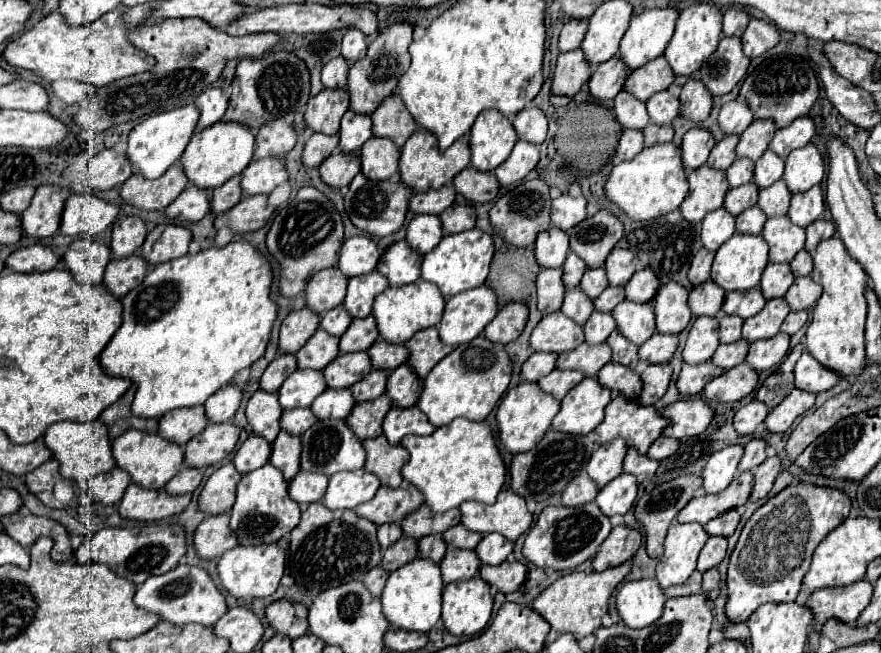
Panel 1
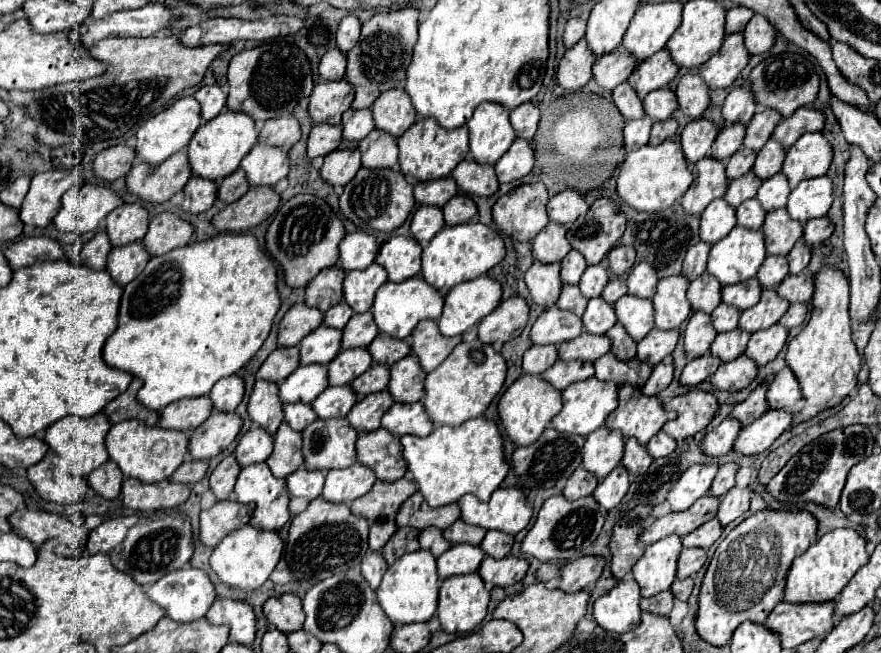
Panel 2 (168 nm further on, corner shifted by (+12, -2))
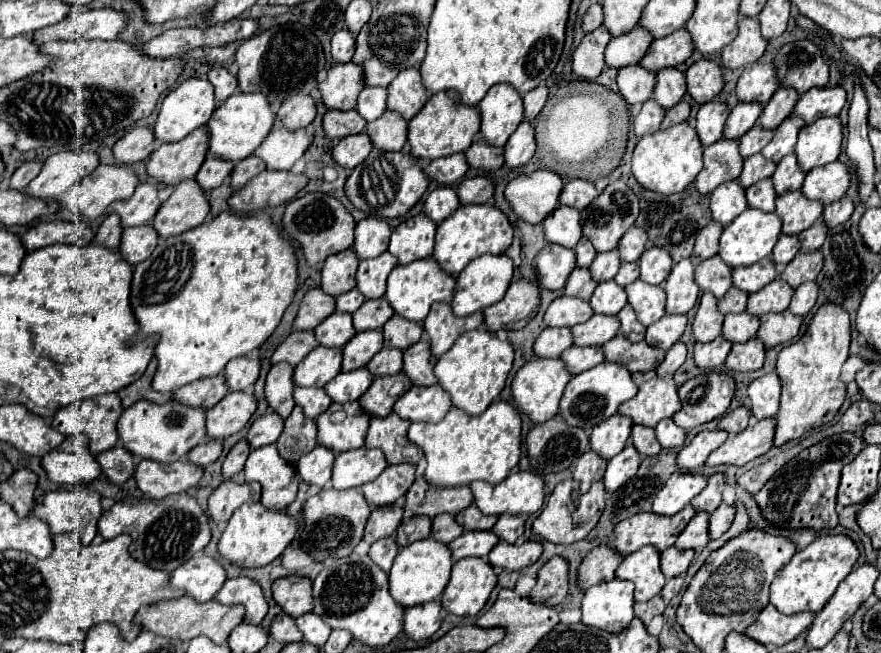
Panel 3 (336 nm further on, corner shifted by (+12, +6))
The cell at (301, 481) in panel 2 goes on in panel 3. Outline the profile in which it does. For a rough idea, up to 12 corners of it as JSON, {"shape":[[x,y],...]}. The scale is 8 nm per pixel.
{"shape":[[323,445],[295,467],[301,481],[323,487],[331,479],[335,453]]}

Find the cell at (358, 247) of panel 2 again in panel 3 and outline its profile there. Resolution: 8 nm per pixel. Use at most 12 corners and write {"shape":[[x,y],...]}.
{"shape":[[367,217],[355,227],[353,249],[359,259],[387,251],[391,227]]}

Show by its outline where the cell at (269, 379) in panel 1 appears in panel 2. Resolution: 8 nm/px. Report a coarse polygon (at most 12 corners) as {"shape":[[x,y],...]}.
{"shape":[[279,347],[257,379],[281,383],[299,367],[299,347]]}

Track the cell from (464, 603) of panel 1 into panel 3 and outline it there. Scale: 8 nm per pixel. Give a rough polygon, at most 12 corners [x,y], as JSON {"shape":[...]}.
{"shape":[[459,559],[443,609],[477,615],[497,575],[487,559]]}

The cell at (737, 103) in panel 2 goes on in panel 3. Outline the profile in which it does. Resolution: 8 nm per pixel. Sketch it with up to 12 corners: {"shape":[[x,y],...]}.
{"shape":[[773,61],[749,65],[737,83],[739,101],[767,103],[779,89]]}

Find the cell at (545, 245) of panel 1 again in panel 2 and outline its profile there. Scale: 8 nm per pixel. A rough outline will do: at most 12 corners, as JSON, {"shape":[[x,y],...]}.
{"shape":[[549,223],[533,239],[533,259],[557,263],[571,245],[565,227]]}

